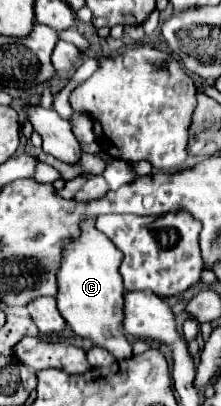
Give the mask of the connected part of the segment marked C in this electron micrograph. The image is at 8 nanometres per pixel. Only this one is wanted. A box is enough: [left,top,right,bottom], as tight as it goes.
[58,220,132,360]

